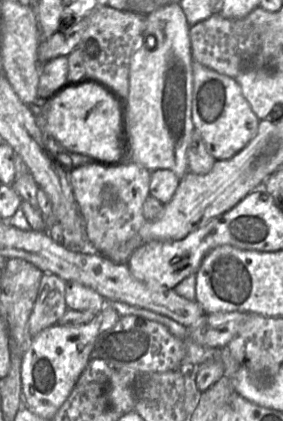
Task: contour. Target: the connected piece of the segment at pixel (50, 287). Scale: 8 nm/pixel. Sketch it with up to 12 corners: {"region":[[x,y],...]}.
{"region":[[43,273],[28,320],[31,337],[67,310],[66,281]]}

